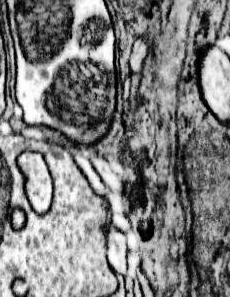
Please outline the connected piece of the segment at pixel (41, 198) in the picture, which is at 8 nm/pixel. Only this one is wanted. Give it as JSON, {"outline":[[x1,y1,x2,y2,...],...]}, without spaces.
{"outline":[[25,151,19,155,19,167,27,179,27,195,37,215,47,213,53,198,53,180,41,153]]}

